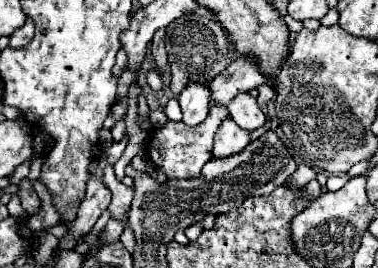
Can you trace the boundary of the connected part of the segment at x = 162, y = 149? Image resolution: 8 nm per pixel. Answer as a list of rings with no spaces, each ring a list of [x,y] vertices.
[[[211,105],[209,115],[201,125],[189,127],[183,121],[167,121],[165,127],[153,129],[147,145],[147,155],[153,161],[153,165],[167,175],[167,179],[193,179],[201,175],[201,167],[213,157],[213,137],[221,121],[227,117],[227,107],[223,105]]]

